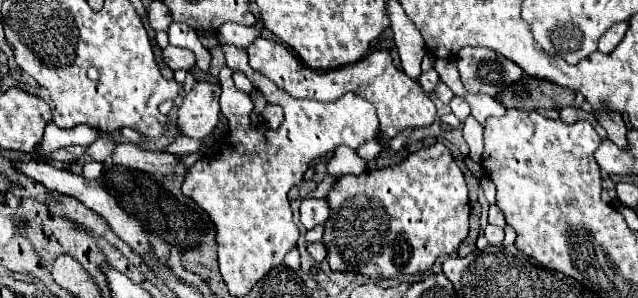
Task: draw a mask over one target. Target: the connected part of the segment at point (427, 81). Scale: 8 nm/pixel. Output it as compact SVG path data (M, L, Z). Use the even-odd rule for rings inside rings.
M430 69L430 71L422 73L418 81L420 81L420 87L422 87L426 93L432 93L434 87L440 83L440 75L438 75L436 69Z

